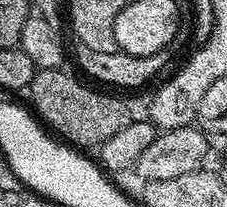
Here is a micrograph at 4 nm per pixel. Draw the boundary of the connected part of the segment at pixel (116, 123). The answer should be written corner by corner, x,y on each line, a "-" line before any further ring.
38,70
36,77
27,89
27,95
33,98
32,110
38,120
54,136
60,137
66,144
77,149
85,147
100,148
109,137
115,137
121,129
131,122
129,107
121,99
116,99
116,94
106,93
88,82
80,83
73,75
68,75
68,70
56,71

